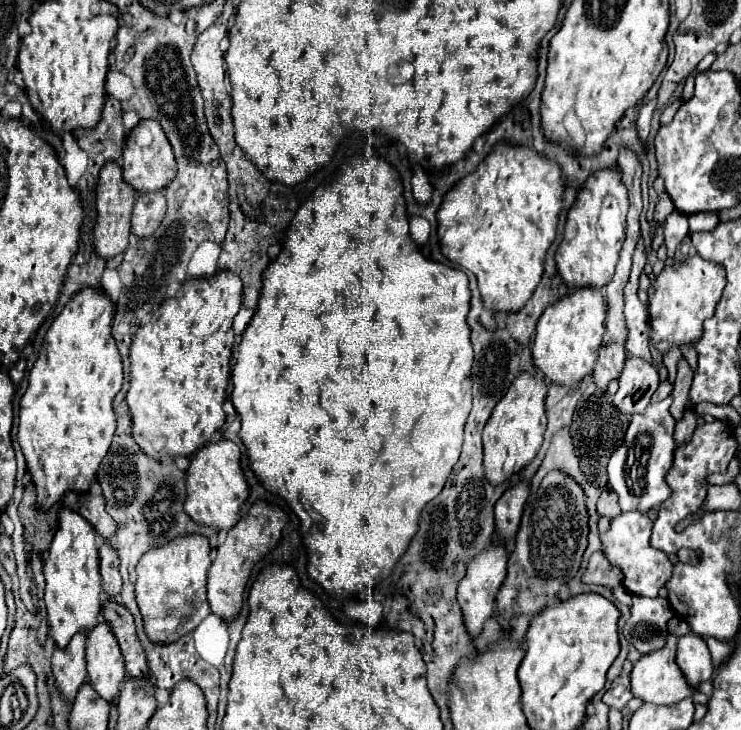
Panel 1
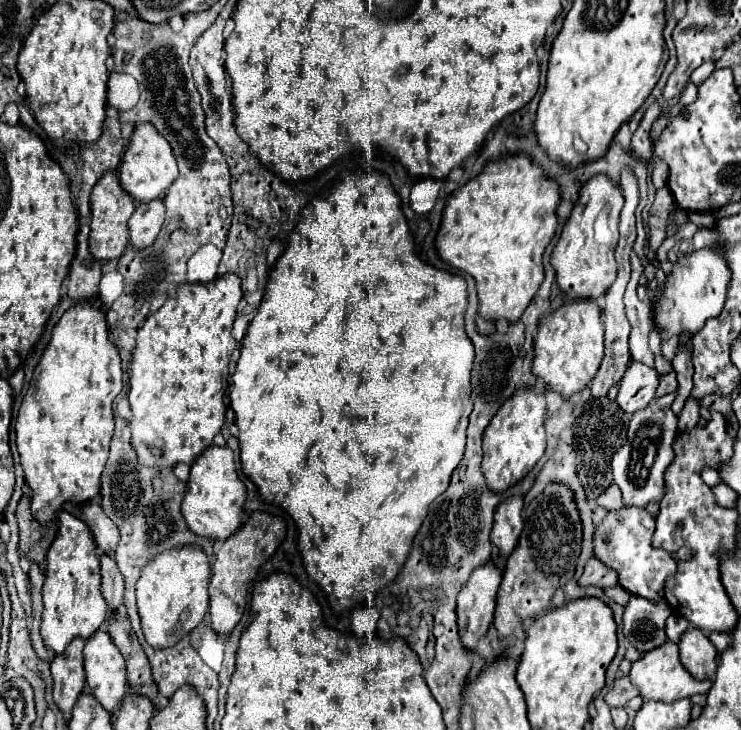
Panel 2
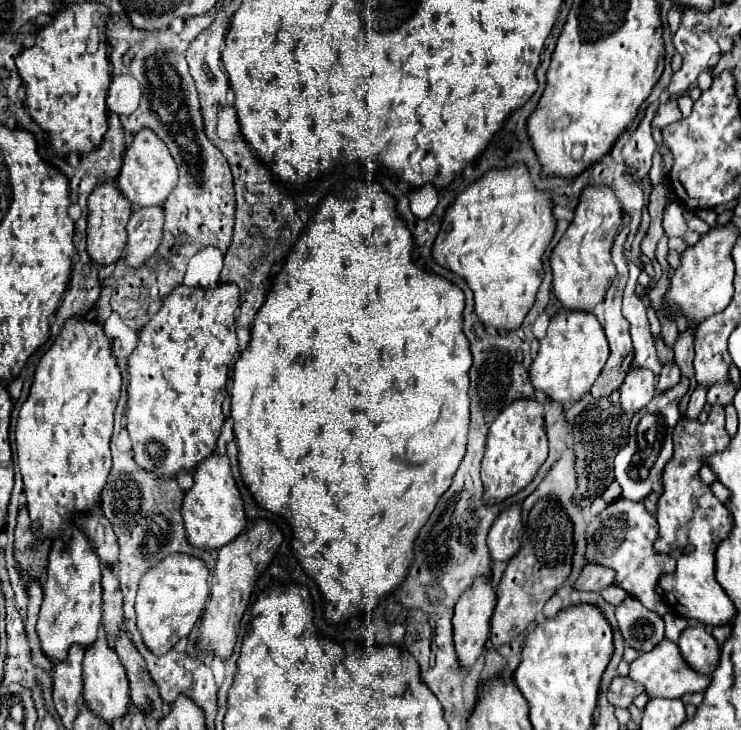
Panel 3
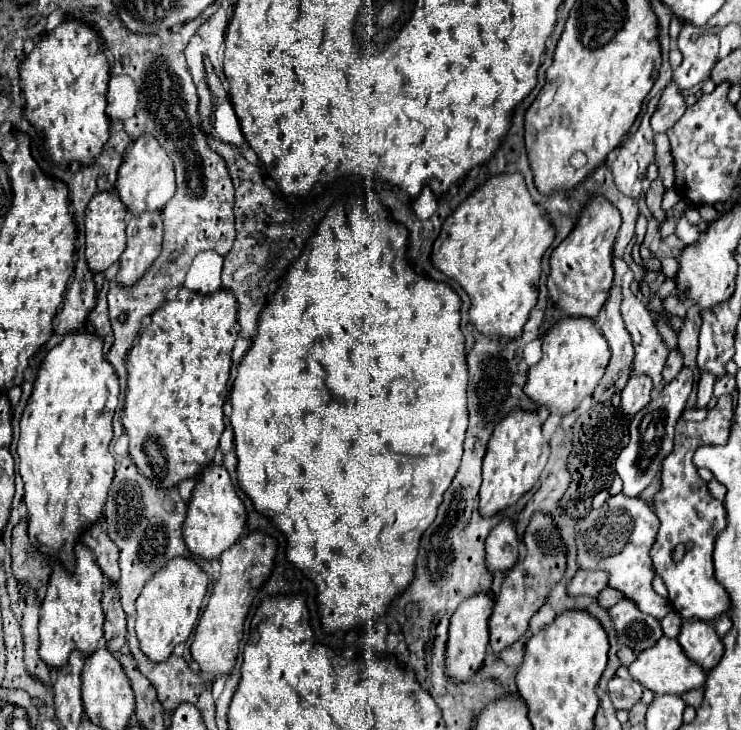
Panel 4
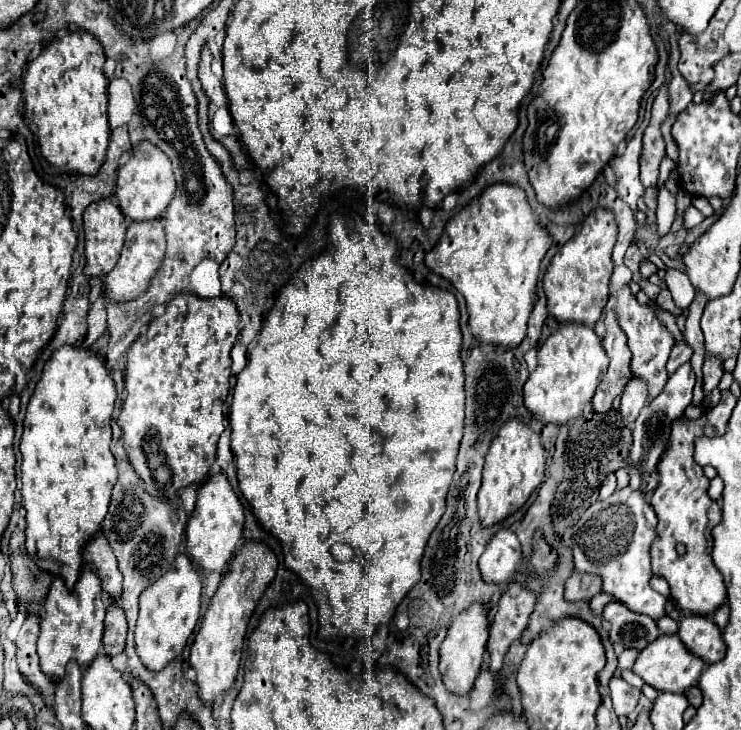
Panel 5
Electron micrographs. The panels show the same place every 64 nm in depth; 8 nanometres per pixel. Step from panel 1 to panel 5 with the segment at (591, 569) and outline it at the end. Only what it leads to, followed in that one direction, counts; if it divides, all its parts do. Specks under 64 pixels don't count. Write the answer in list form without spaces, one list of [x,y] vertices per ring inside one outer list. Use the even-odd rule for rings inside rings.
[[[574,572],[566,580],[566,600],[576,602],[576,600],[592,600],[598,592],[602,592],[602,580],[596,574],[582,574]]]

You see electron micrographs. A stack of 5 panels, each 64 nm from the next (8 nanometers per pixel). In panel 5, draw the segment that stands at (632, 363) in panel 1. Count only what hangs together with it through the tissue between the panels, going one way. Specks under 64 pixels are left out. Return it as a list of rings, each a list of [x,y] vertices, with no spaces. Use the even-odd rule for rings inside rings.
[[[632,378],[622,394],[622,402],[620,402],[620,414],[624,416],[624,420],[634,422],[638,412],[648,404],[648,384],[640,378]]]

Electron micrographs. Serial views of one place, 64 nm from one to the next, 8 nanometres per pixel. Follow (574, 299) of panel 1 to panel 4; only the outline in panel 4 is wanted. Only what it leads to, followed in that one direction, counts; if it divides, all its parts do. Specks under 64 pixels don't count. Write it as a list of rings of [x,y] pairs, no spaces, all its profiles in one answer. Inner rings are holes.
[[[566,316],[558,320],[542,338],[542,358],[530,366],[526,394],[550,412],[560,416],[572,412],[586,396],[590,396],[600,382],[610,360],[610,348],[604,334],[590,318]]]

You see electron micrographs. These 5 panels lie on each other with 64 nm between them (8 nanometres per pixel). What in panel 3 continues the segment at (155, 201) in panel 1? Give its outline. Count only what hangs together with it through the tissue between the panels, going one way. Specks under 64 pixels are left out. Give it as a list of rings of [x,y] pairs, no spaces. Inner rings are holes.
[[[148,206],[136,208],[128,222],[128,248],[126,248],[126,262],[130,266],[142,264],[142,260],[150,258],[162,238],[162,224],[164,224],[164,210],[162,206]]]

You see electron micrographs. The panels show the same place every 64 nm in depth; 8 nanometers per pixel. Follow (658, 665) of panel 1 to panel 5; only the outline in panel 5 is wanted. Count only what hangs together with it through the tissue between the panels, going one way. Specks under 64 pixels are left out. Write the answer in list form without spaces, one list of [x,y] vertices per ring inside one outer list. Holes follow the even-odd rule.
[[[676,634],[658,636],[658,640],[654,640],[654,644],[650,644],[650,648],[644,648],[638,654],[634,668],[632,668],[634,674],[638,674],[646,684],[656,688],[658,692],[686,692],[688,688],[692,688],[700,682],[702,670],[704,670],[704,662],[700,658],[692,656]]]

